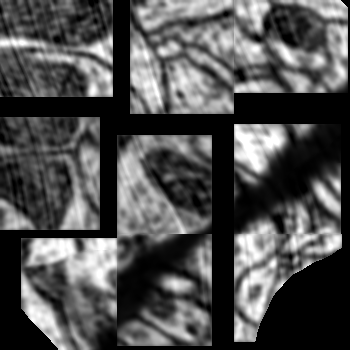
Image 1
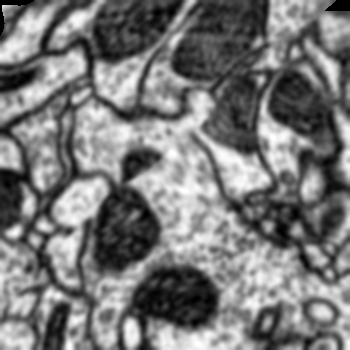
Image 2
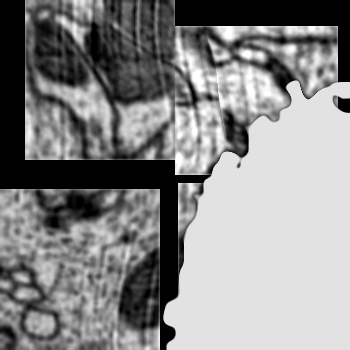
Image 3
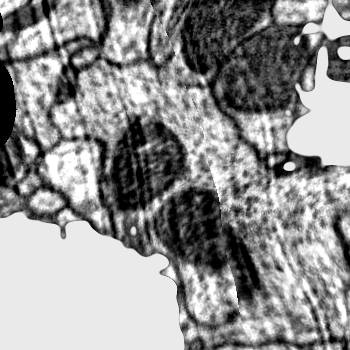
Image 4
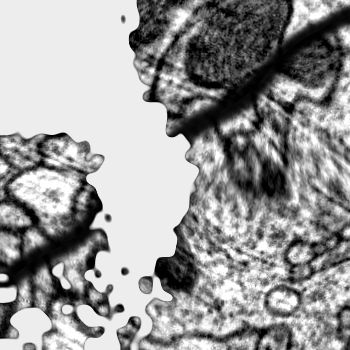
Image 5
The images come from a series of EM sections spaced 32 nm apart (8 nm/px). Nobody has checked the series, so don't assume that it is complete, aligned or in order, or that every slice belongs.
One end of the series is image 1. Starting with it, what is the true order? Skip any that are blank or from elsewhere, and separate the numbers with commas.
1, 2, 5, 4, 3

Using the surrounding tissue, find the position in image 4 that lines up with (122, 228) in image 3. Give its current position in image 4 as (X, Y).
(254, 188)

